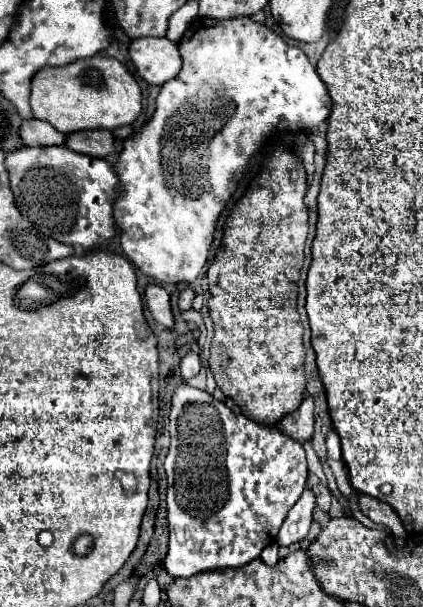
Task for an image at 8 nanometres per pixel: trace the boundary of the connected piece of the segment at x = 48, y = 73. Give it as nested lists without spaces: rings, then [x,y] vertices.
[[[103,55],[69,63],[65,67],[43,67],[33,77],[31,109],[35,119],[51,123],[61,133],[87,129],[117,129],[131,125],[141,115],[141,87],[133,73],[117,59]]]

